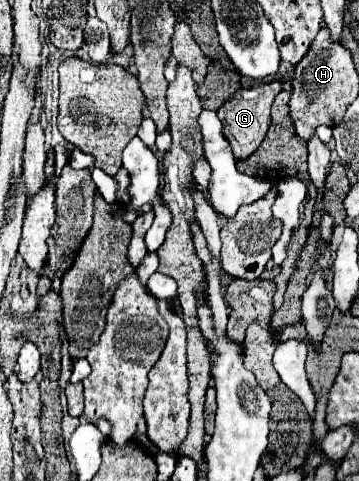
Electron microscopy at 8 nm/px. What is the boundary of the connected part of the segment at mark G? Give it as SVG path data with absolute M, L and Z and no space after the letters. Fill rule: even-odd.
M278 81L266 83L266 85L258 85L258 87L250 87L250 89L238 89L230 101L226 101L220 109L218 109L218 117L224 125L222 133L226 137L226 141L230 141L232 153L238 161L248 159L264 141L266 131L270 127L270 107L274 97L282 91L282 85Z

